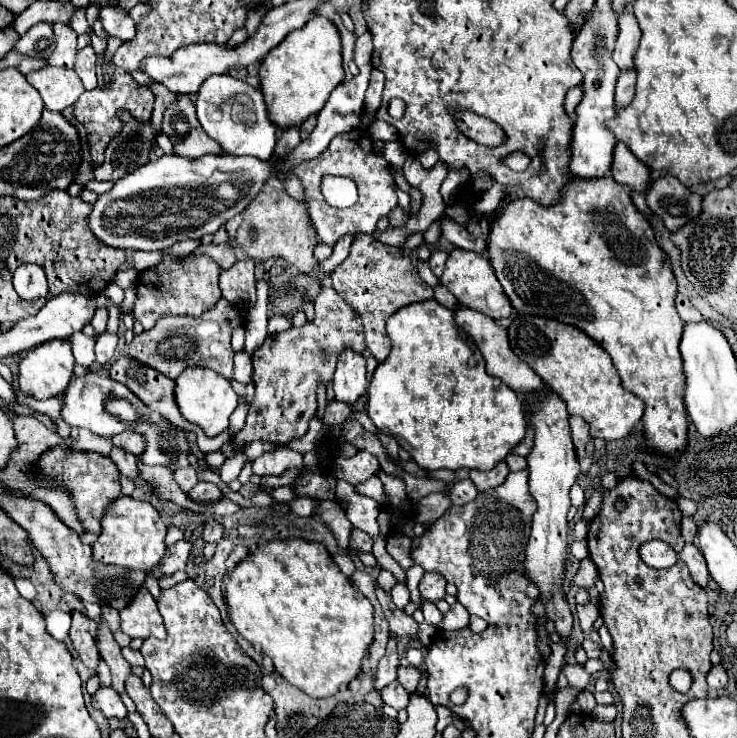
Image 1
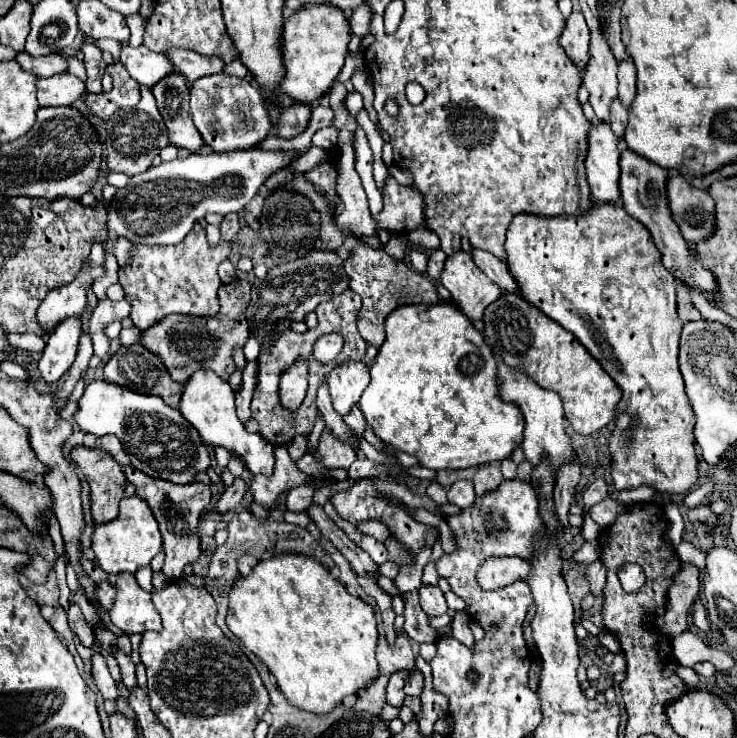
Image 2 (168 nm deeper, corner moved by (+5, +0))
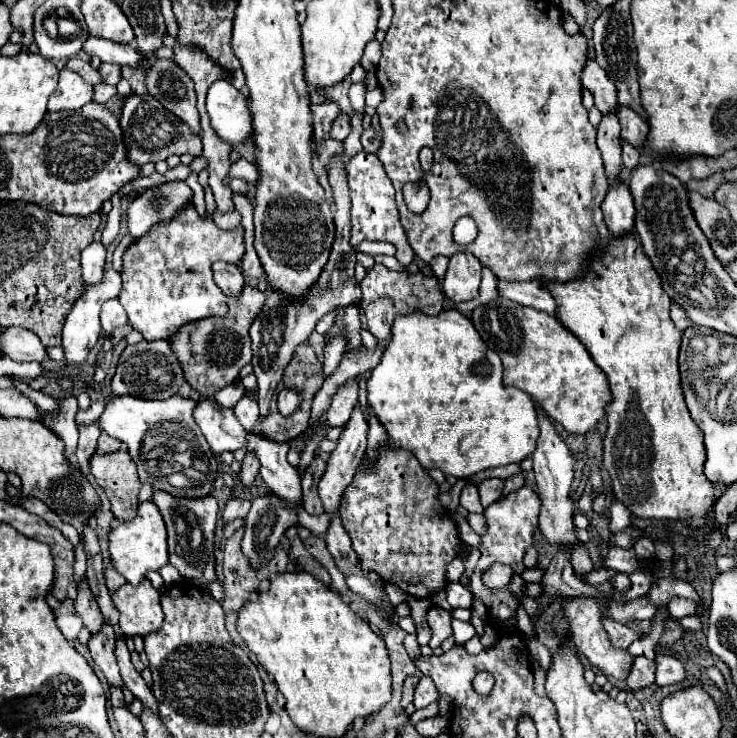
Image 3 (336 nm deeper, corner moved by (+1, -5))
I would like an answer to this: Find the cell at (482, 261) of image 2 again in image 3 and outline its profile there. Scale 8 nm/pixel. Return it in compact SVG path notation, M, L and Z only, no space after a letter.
M499 280L499 296L509 298L521 306L531 306L535 310L555 314L557 302L551 292L541 282L503 282Z

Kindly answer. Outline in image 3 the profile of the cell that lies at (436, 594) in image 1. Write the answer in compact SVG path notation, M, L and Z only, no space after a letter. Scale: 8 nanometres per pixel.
M433 606L427 612L427 624L431 628L431 640L429 646L435 650L439 648L449 636L453 636L453 628L451 628L451 614L439 606Z

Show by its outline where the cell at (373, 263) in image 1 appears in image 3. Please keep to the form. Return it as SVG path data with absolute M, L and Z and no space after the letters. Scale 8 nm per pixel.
M375 264L373 270L367 272L367 276L361 282L363 298L361 308L365 310L367 328L377 338L379 344L385 344L391 336L393 320L401 314L439 314L443 310L443 292L439 288L439 280L435 276L423 276L423 274L407 274L407 272L393 272L385 268L383 264Z

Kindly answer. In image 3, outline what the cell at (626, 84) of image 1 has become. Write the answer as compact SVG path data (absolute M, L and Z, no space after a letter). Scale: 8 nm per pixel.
M623 142L623 166L625 166L625 170L627 172L633 170L639 162L641 162L641 154L631 144Z

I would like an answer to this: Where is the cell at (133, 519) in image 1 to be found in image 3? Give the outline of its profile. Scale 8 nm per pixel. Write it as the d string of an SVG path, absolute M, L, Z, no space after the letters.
M141 502L137 516L131 522L119 522L109 534L109 554L113 566L125 576L125 580L133 586L145 578L149 570L159 570L167 564L167 530L161 518L161 512L153 502Z

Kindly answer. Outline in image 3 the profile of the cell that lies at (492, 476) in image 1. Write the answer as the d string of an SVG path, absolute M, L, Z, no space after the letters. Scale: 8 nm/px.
M487 478L479 484L479 494L481 494L481 504L487 508L489 504L497 502L503 490L503 480L501 478Z

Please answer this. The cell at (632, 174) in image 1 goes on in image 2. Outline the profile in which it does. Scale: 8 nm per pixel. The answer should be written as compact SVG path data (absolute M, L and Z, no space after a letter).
M623 149L621 151L621 181L619 181L619 189L621 189L621 201L625 211L639 219L653 235L653 241L657 245L657 249L663 255L663 265L675 275L677 281L683 281L699 291L711 291L715 289L715 277L705 271L699 263L693 261L693 257L687 251L687 241L681 237L679 227L675 225L675 221L671 219L671 211L667 207L667 195L665 195L665 181L667 181L667 171L651 161L647 161L645 157L633 153L631 149Z

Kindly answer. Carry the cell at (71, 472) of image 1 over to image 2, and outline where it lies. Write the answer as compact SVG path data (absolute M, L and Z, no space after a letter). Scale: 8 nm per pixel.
M75 447L71 459L89 483L93 521L97 525L113 521L119 515L119 501L127 485L121 465L109 453L87 447Z

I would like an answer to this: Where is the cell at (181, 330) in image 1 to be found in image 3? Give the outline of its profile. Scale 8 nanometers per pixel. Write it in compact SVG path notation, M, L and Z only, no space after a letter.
M245 286L239 300L229 298L227 304L229 312L223 318L213 316L191 322L171 338L171 348L185 370L185 380L203 398L213 398L217 390L233 384L237 380L239 370L251 362L253 354L249 326L253 324L253 318L257 318L257 314L261 312L261 306L265 306L265 294L253 286Z

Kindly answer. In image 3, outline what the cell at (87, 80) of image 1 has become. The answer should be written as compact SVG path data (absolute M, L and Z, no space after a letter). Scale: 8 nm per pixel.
M101 64L99 66L99 72L103 76L103 82L105 84L119 84L121 80L121 66L109 66L109 64Z

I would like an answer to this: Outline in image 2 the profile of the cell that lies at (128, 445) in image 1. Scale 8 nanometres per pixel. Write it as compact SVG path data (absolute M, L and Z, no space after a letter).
M105 435L105 437L97 439L97 445L95 445L95 447L99 447L99 449L107 451L109 455L117 455L119 451L123 451L121 441L119 441L117 437L113 437L113 435Z

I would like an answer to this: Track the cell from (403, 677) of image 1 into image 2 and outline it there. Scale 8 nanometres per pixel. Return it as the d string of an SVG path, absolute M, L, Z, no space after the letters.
M411 669L409 681L405 683L405 693L419 697L421 695L421 689L423 689L423 673L419 669Z

